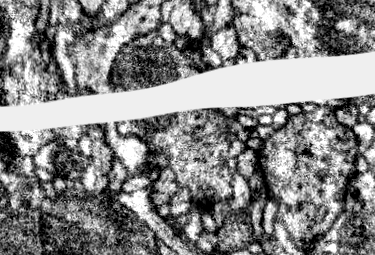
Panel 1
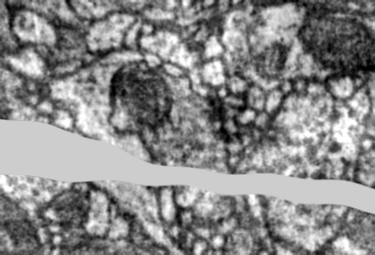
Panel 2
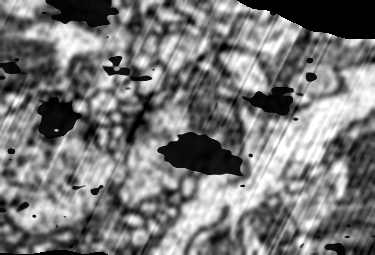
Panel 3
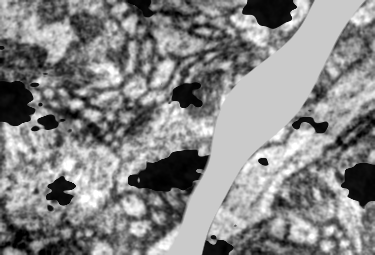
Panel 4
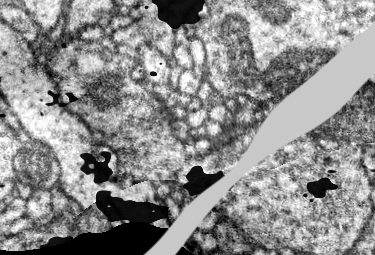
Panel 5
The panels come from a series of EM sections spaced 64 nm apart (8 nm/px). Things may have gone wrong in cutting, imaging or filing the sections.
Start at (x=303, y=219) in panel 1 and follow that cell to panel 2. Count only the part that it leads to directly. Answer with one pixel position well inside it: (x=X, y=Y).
(x=310, y=152)

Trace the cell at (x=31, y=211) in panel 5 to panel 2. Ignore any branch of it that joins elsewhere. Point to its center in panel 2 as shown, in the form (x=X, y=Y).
(x=97, y=223)

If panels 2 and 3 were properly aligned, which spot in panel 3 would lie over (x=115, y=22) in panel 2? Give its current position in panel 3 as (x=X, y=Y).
(x=239, y=61)

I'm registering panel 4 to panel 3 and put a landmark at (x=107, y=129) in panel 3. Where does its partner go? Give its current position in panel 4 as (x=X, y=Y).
(x=106, y=126)

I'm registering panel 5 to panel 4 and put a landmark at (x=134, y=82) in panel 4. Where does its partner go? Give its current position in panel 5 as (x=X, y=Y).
(x=189, y=78)

